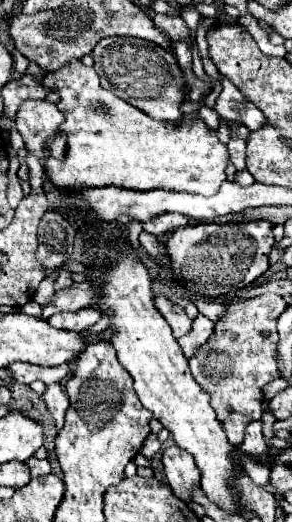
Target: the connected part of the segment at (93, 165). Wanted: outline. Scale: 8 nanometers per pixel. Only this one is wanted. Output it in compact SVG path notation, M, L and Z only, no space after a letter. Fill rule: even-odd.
M71 59L67 67L59 71L51 71L43 79L43 87L51 93L59 95L59 111L65 115L65 123L61 125L63 135L67 137L67 149L63 159L55 159L45 147L45 177L55 187L61 189L83 189L83 187L121 187L131 191L151 191L151 189L171 189L171 191L187 191L199 195L215 195L219 185L227 179L225 167L231 161L229 149L219 141L217 131L209 129L205 121L197 115L185 115L179 125L163 123L143 115L143 111L135 109L127 101L115 97L111 91L103 89L99 83L99 75L93 67L81 63L81 59Z

